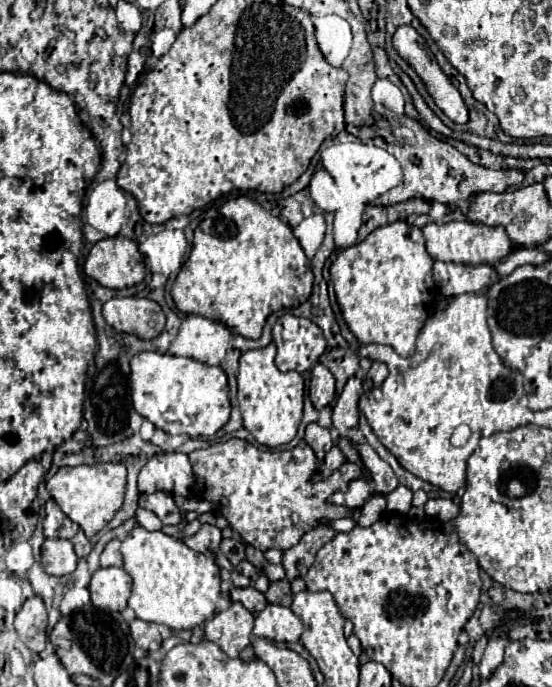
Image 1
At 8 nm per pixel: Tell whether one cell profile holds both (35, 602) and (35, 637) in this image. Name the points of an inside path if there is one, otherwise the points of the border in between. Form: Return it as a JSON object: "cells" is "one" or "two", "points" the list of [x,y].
{"cells":"one","points":[[37,638]]}

